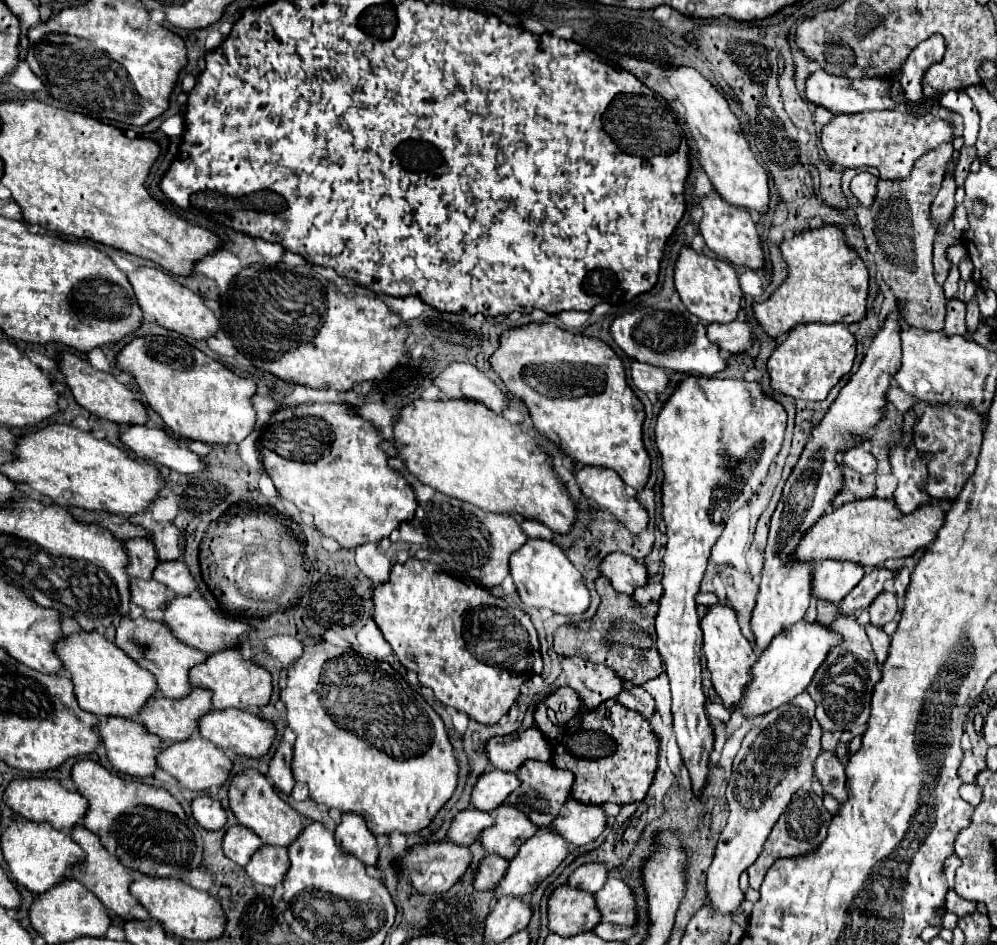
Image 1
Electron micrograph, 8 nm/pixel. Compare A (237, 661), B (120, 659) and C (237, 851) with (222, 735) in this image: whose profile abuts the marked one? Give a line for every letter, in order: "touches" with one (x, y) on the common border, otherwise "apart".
A: touches (234, 708)
B: apart
C: apart

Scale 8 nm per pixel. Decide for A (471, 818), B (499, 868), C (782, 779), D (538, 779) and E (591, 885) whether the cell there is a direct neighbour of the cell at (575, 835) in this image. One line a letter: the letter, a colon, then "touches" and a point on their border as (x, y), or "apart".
A: apart
B: apart
C: apart
D: touches (559, 812)
E: apart

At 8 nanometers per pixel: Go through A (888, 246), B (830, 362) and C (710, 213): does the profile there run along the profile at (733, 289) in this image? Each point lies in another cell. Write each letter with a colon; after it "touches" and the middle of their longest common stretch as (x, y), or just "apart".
A: apart
B: apart
C: touches (726, 261)

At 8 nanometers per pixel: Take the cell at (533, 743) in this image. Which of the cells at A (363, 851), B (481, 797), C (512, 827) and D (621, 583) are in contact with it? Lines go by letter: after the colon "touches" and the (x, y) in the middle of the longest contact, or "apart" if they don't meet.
A: apart
B: touches (503, 769)
C: apart
D: apart

